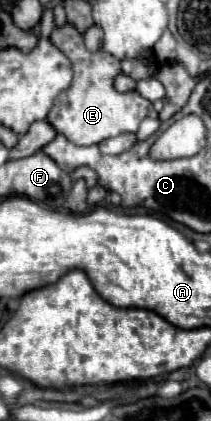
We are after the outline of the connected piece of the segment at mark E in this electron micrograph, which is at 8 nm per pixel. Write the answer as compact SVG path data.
M73 23L55 27L51 33L51 43L59 47L73 63L73 85L71 91L65 91L55 99L53 109L47 115L47 121L65 135L75 145L97 145L105 139L117 137L121 133L137 133L139 123L145 117L157 117L151 101L143 99L137 91L119 93L113 87L115 77L121 73L121 61L105 51L89 51L83 45L83 35Z

